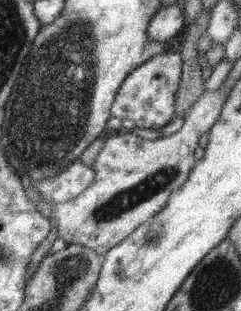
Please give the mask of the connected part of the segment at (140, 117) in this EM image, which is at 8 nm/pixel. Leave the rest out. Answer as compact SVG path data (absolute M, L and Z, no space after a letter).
M172 50L157 53L143 64L136 66L123 79L123 83L115 93L115 98L111 103L110 116L133 120L137 128L153 128L153 130L159 131L162 126L175 118L175 92L179 86L181 66L181 55Z

